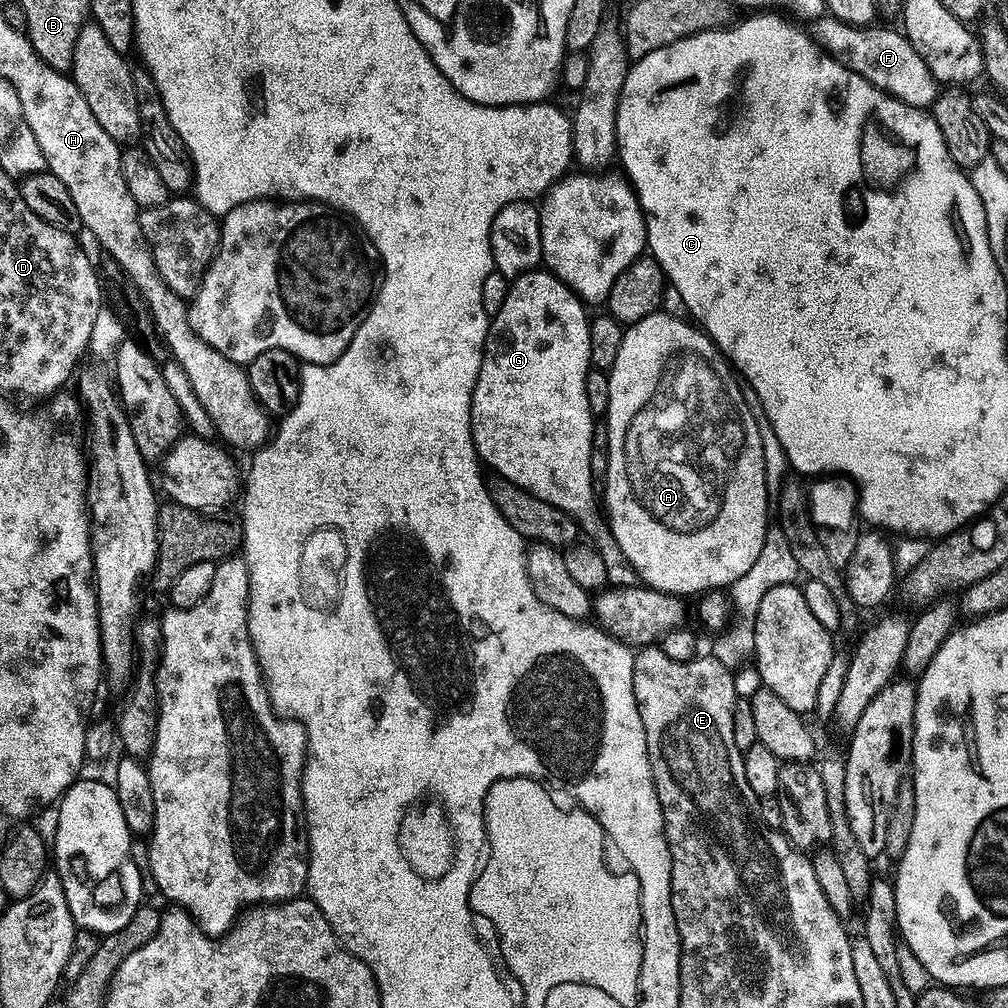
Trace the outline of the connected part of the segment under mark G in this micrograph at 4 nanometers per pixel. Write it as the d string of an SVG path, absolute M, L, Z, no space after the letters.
M547 270L524 272L509 283L506 302L502 302L502 310L498 310L498 314L491 317L488 326L488 337L484 339L484 357L482 358L482 366L478 370L478 378L472 395L472 441L476 447L477 457L487 467L489 464L492 467L491 471L495 475L505 476L510 482L522 486L522 490L542 498L542 502L550 502L550 506L558 506L558 510L562 510L576 521L577 525L582 529L583 535L585 532L588 535L585 537L595 544L597 550L602 554L602 558L606 562L606 578L611 587L634 588L641 583L640 575L636 573L636 568L628 561L626 554L622 554L622 546L618 546L618 538L614 538L607 519L602 515L601 505L594 494L591 493L590 456L594 417L590 406L587 404L586 396L586 380L590 369L590 330L588 329L590 316L589 313L586 314L584 311L586 311L586 308L580 297L571 288L567 288L557 276L553 276Z

